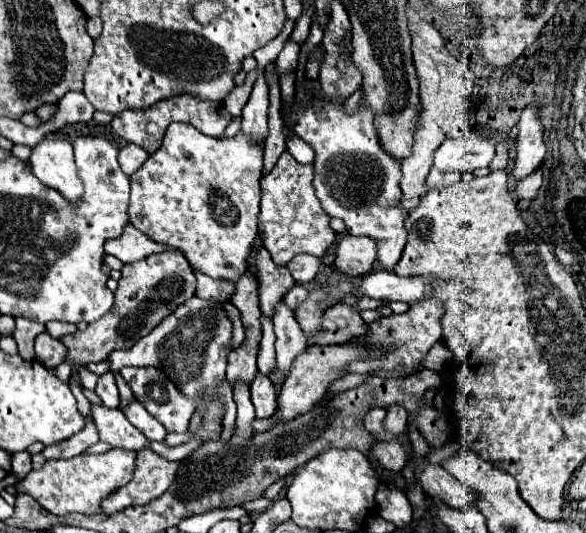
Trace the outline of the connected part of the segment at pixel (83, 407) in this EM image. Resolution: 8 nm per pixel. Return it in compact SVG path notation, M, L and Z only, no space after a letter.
M70 380L70 386L72 386L72 394L74 394L76 400L78 400L78 412L80 412L82 416L86 416L86 420L92 418L92 414L90 414L90 404L88 404L84 392L82 392L78 386L74 386L74 380Z

